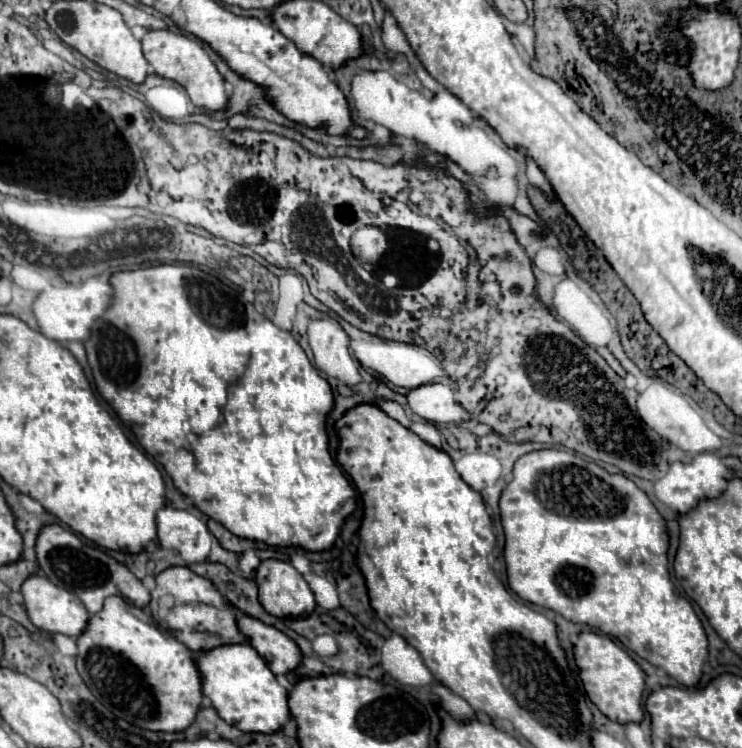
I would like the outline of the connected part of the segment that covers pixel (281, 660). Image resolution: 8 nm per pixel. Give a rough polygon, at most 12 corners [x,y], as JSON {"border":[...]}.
{"border":[[244,614],[238,630],[274,674],[302,662],[298,646],[274,626]]}

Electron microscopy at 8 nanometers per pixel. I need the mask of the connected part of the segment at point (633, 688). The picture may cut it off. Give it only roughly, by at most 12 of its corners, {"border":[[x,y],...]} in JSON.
{"border":[[582,632],[584,692],[618,724],[642,722],[644,672],[614,640]]}

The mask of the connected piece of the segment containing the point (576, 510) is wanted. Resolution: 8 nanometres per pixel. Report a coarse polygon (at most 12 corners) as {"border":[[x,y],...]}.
{"border":[[566,450],[500,494],[508,586],[696,686],[664,520]]}

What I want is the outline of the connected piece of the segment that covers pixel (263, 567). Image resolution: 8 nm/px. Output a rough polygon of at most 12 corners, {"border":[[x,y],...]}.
{"border":[[290,562],[256,568],[260,604],[278,618],[316,608],[308,582]]}

